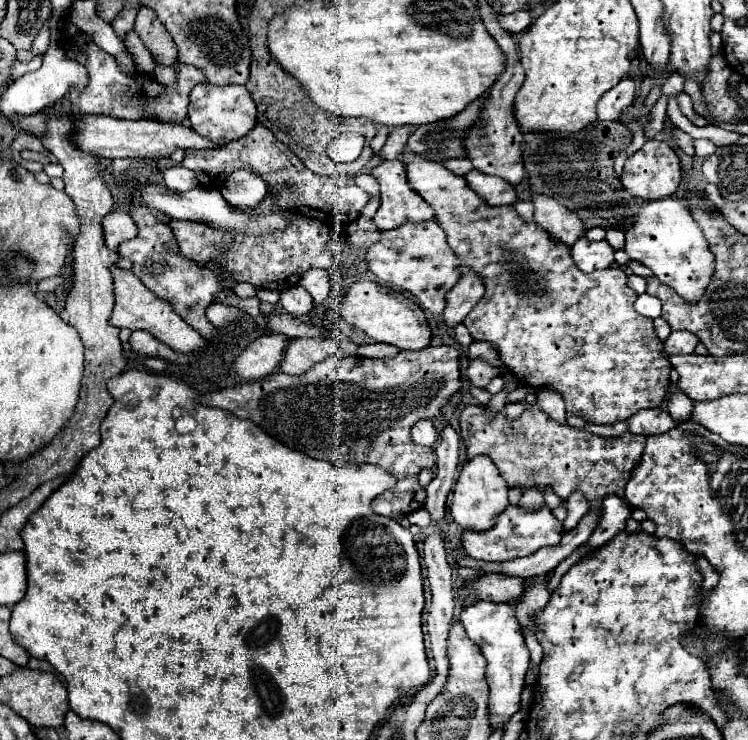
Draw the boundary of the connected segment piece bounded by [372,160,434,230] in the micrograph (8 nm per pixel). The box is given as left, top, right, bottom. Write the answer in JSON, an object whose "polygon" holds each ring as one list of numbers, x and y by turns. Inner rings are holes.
{"polygon":[[386,160,372,168,372,176,380,184,382,204,374,216,380,230,392,230,406,222,428,222,434,220,432,206,426,204,408,184,406,170,400,160]]}

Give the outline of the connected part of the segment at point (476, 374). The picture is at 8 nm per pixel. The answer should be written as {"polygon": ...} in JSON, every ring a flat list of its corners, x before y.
{"polygon":[[476,358,476,360,470,362,470,366,468,366,468,370,466,370,466,376,468,376,468,380,470,380,474,386,486,388,486,384,488,384,494,376,498,376,498,368,490,366,486,360]]}

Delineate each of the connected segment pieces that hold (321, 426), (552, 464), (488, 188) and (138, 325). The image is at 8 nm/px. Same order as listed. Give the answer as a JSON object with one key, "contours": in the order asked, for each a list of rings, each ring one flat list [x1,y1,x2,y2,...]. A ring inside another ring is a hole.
{"contours":[[[430,346,416,352,398,352,394,358,388,360,370,360,370,358,336,352,300,376,288,376,284,372,276,372,262,380,244,382,234,388,204,394,200,400,208,406,228,410,238,418,252,420,284,446,300,450,312,458,328,460,330,456,330,460,338,458,344,462,350,460,370,462,386,468,398,478,398,484,394,490,378,496,372,502,372,510,376,514,400,520,402,516,408,516,410,512,416,512,424,506,426,492,418,484,418,474,420,470,432,468,436,464,434,450,416,446,410,438,410,428,418,420,432,420,442,416,448,400,462,390,458,358,460,352,452,346]],[[536,404,526,408,516,420,508,420,504,412,492,412,484,406,466,406,460,416,460,434,466,444,466,460,484,454,490,456,502,478,508,482,508,488,538,488,540,492,550,488,562,498,568,498,574,490,578,490,584,494,594,512,602,510,602,500,610,494,618,494,624,500,624,484,628,484,628,476,632,474,632,468,636,468,636,460,640,460,640,452,644,452,646,440,646,436,636,436,632,432,624,432,624,436,618,438,602,438,584,430,576,430,568,424,558,424]],[[472,170,464,176,464,180,490,206,508,206,508,204,516,202,514,188,508,182,504,182,502,178,488,176,488,174,482,174,478,170]],[[116,264,110,268,112,280,114,280,114,310,110,316,110,324,116,328,128,328,128,330,146,330,156,340,170,346,174,352,188,354,188,352,200,352,210,348,210,340,200,336,190,324,186,324,174,308,170,308,170,302,164,302,154,292,150,292,130,270,122,270]]]}

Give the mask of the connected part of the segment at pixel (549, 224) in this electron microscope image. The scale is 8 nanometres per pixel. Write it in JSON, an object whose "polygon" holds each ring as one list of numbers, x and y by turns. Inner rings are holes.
{"polygon":[[534,194,534,222,550,234,552,240,572,246,584,232,580,218,566,210,558,200]]}

